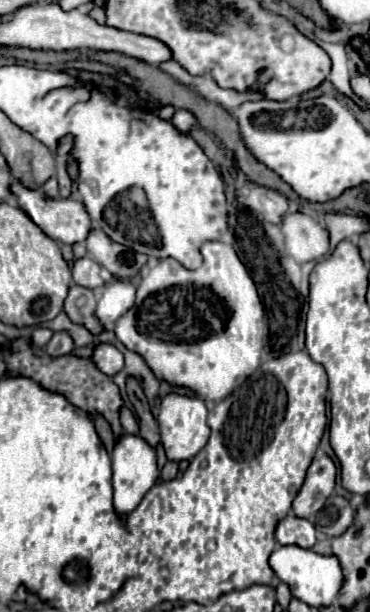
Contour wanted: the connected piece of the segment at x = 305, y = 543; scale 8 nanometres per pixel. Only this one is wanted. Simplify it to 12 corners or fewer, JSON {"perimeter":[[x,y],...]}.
{"perimeter":[[286,515],[276,527],[280,545],[310,549],[316,531],[308,519]]}

